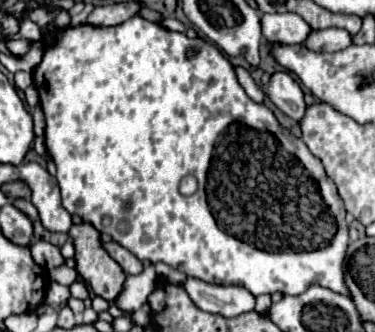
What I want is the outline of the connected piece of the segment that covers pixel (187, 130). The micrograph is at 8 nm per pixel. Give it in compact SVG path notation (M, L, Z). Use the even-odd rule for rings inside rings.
M134 16L126 20L120 26L112 28L96 28L90 24L58 30L54 36L54 44L44 48L44 56L40 66L32 72L34 86L40 94L40 104L46 114L46 148L52 156L58 172L56 180L62 192L62 206L72 214L80 216L84 222L92 224L98 232L108 234L112 240L128 248L140 262L158 264L164 262L188 276L194 276L198 280L204 280L208 284L218 286L242 286L250 290L254 296L260 294L290 294L298 296L306 292L310 286L322 286L332 292L338 292L342 296L350 298L350 290L346 288L344 280L344 262L346 262L346 250L350 244L348 238L348 224L344 220L344 204L338 196L336 184L326 176L326 170L322 168L322 162L306 148L306 144L290 134L268 110L264 104L258 104L250 100L236 80L234 68L228 62L228 58L212 44L208 44L202 38L190 40L186 34L180 32L168 32L160 24L152 24L140 16ZM194 48L196 52L188 56L188 50ZM192 174L198 180L198 192L192 196L182 196L178 192L180 180ZM130 202L132 208L124 208L124 204ZM110 218L110 224L104 226L102 220ZM122 222L128 222L128 232L120 232L118 226Z

